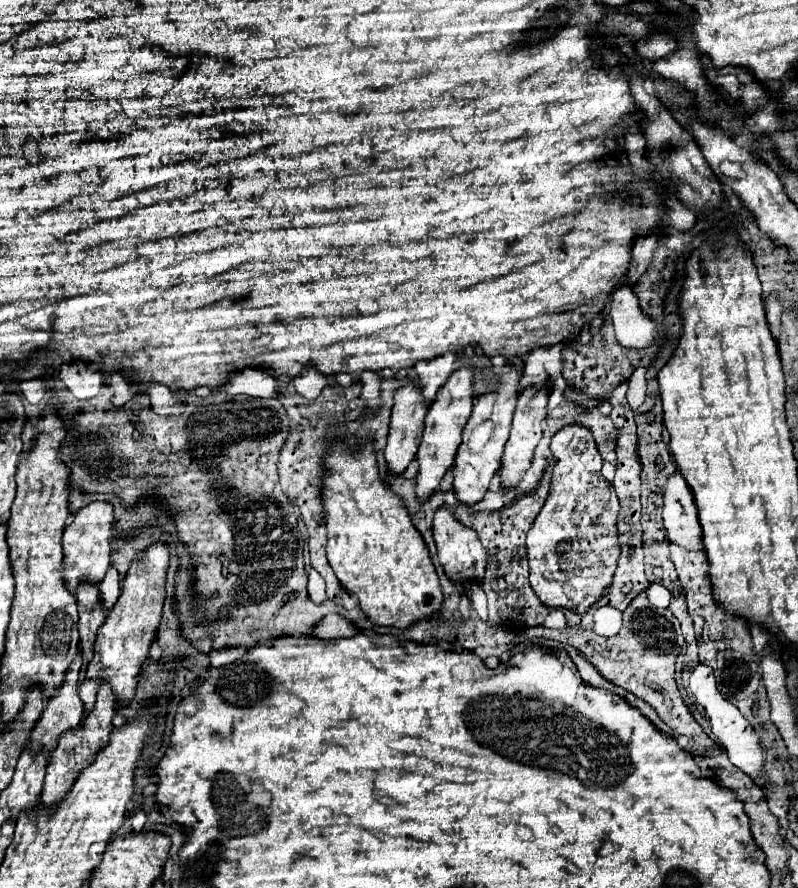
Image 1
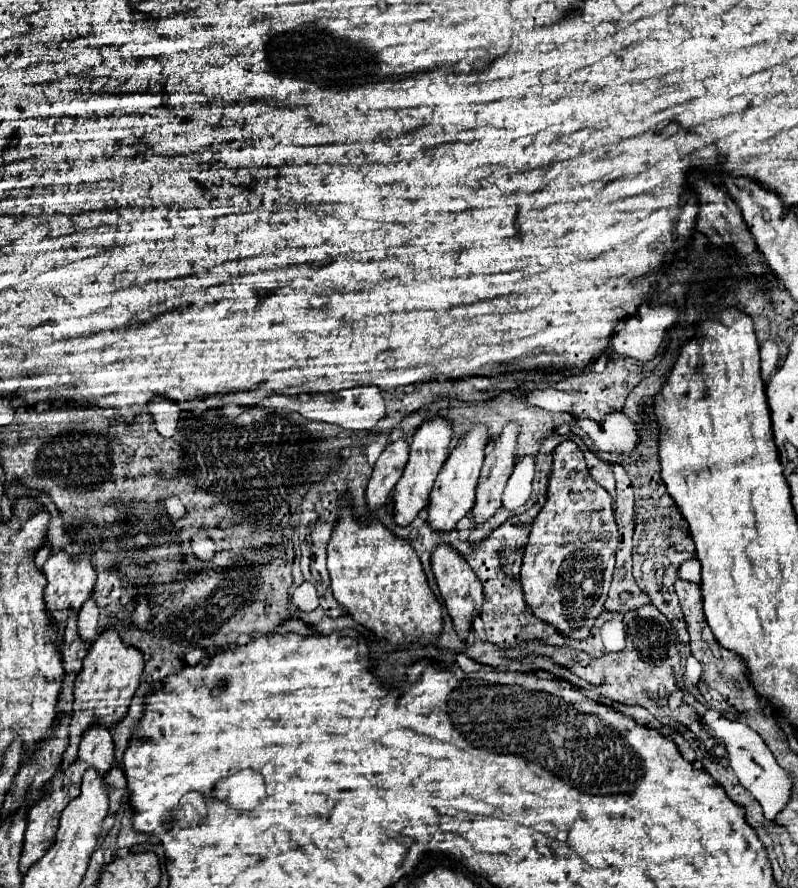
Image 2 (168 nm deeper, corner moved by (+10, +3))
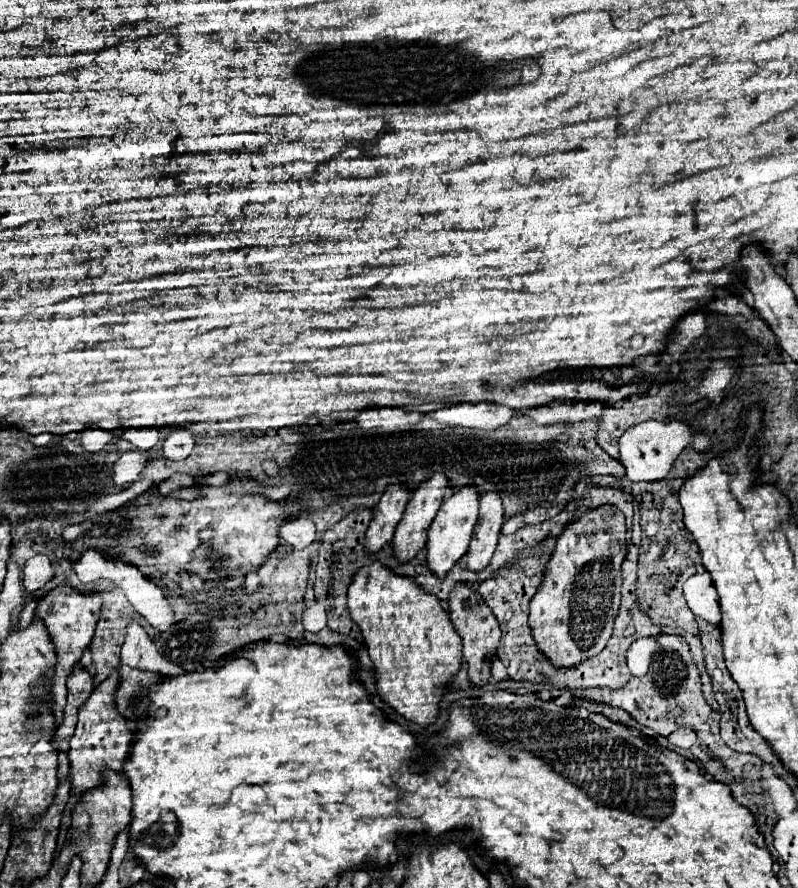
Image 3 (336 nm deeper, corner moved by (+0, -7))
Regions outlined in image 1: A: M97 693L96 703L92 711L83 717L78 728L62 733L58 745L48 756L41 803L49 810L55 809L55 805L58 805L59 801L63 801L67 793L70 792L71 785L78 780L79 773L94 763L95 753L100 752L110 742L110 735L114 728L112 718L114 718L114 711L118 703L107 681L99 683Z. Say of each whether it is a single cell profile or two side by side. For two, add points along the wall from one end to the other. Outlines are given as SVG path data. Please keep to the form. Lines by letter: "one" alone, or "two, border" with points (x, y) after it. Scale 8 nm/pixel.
A: one

